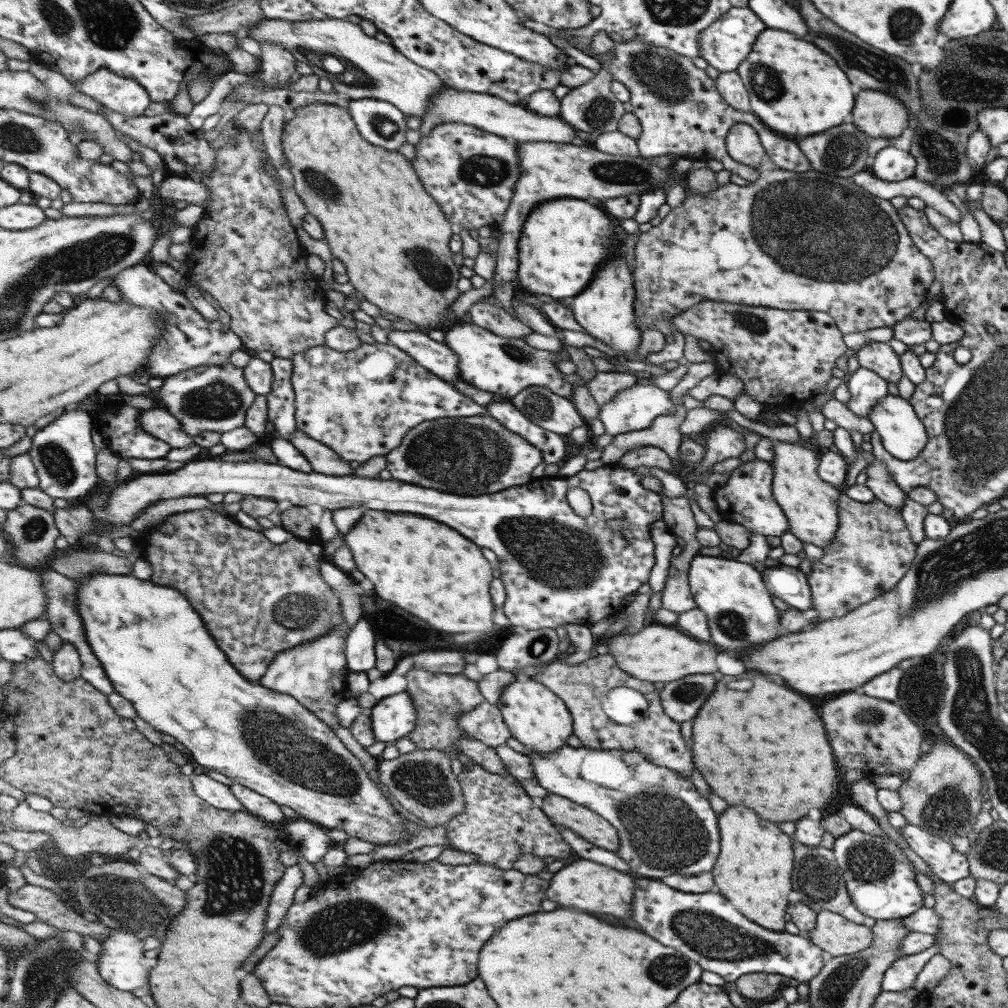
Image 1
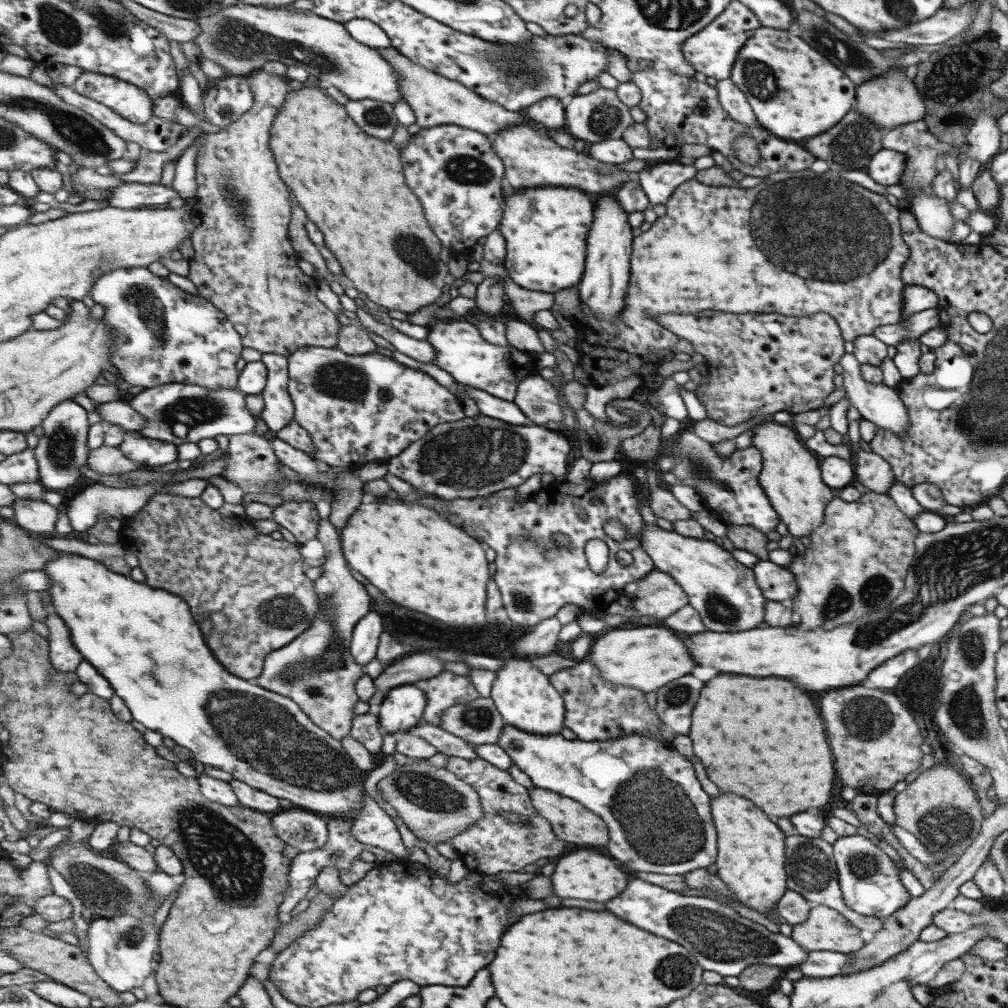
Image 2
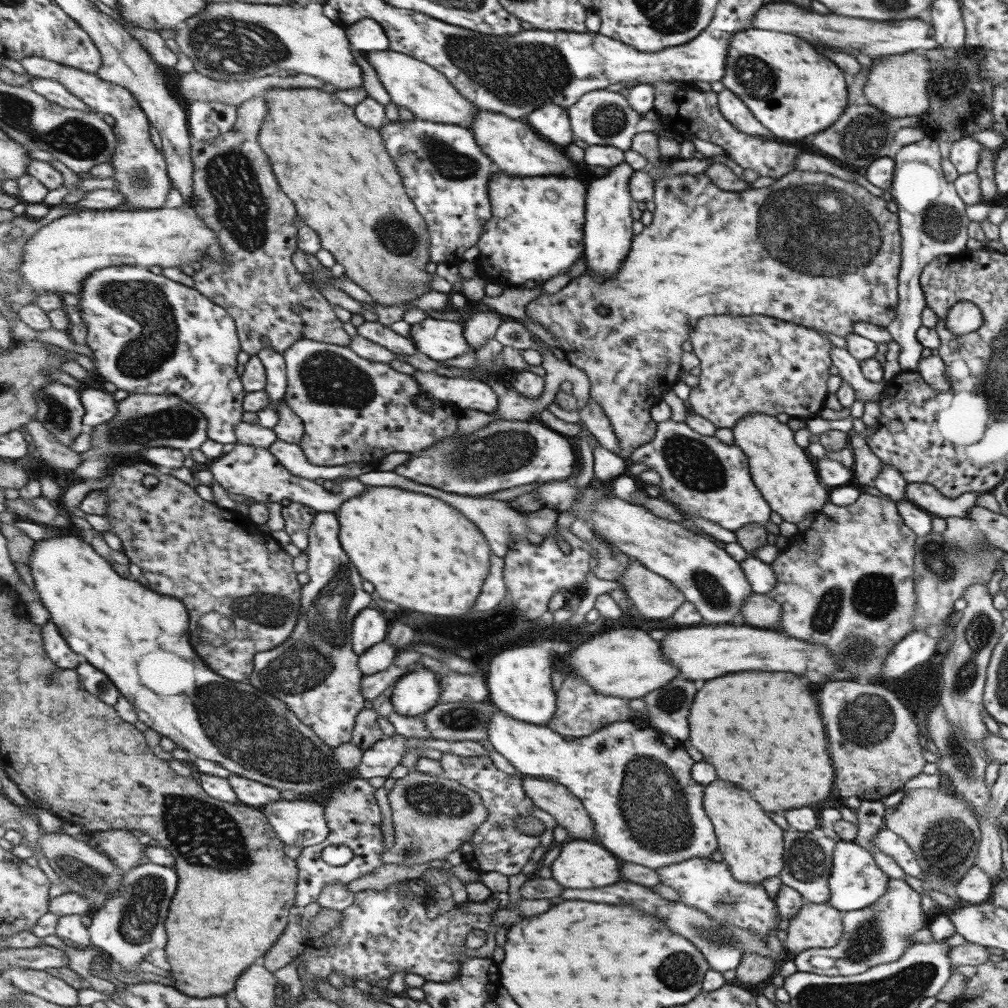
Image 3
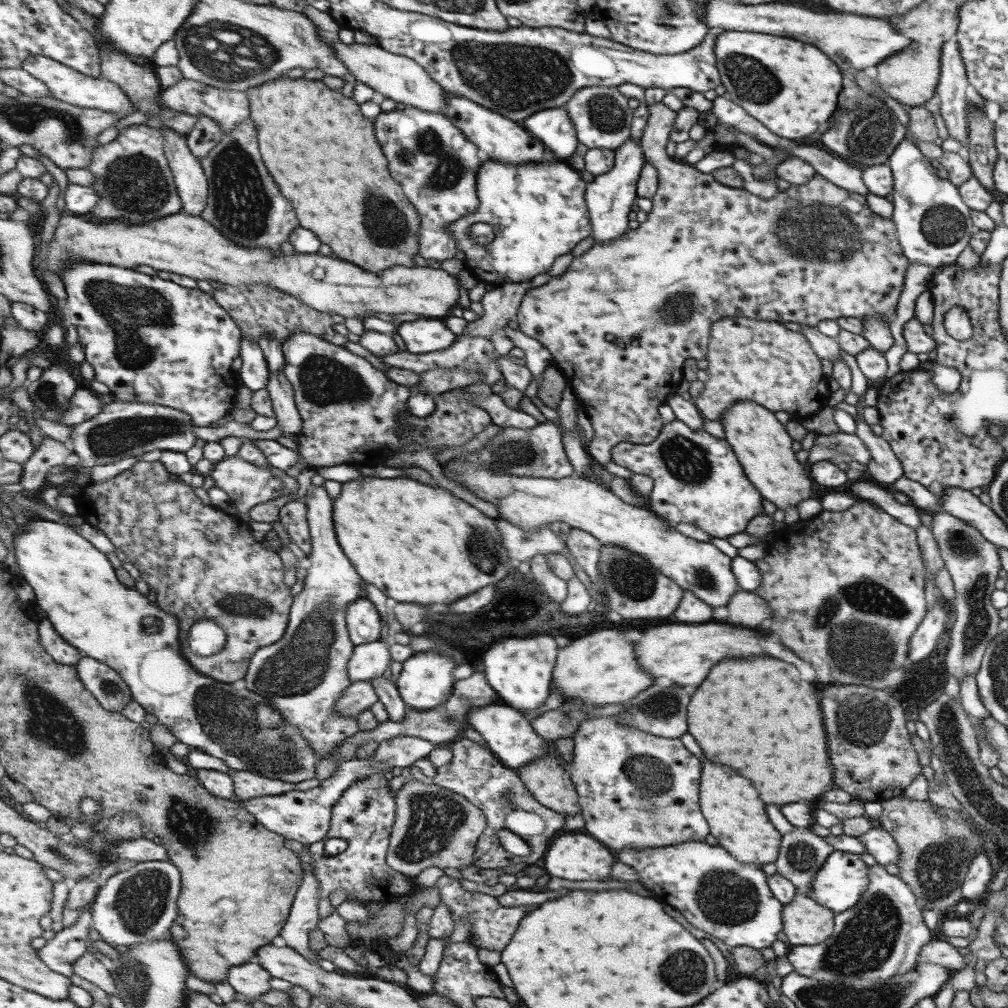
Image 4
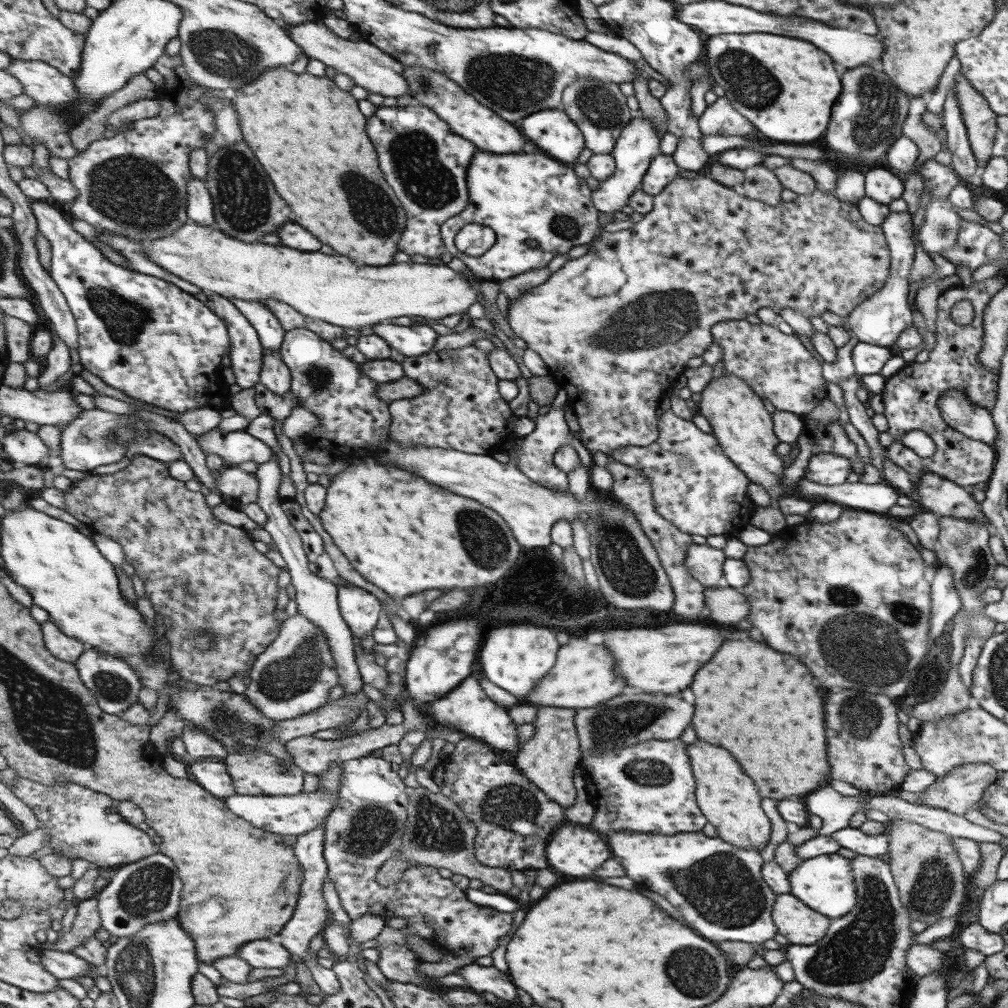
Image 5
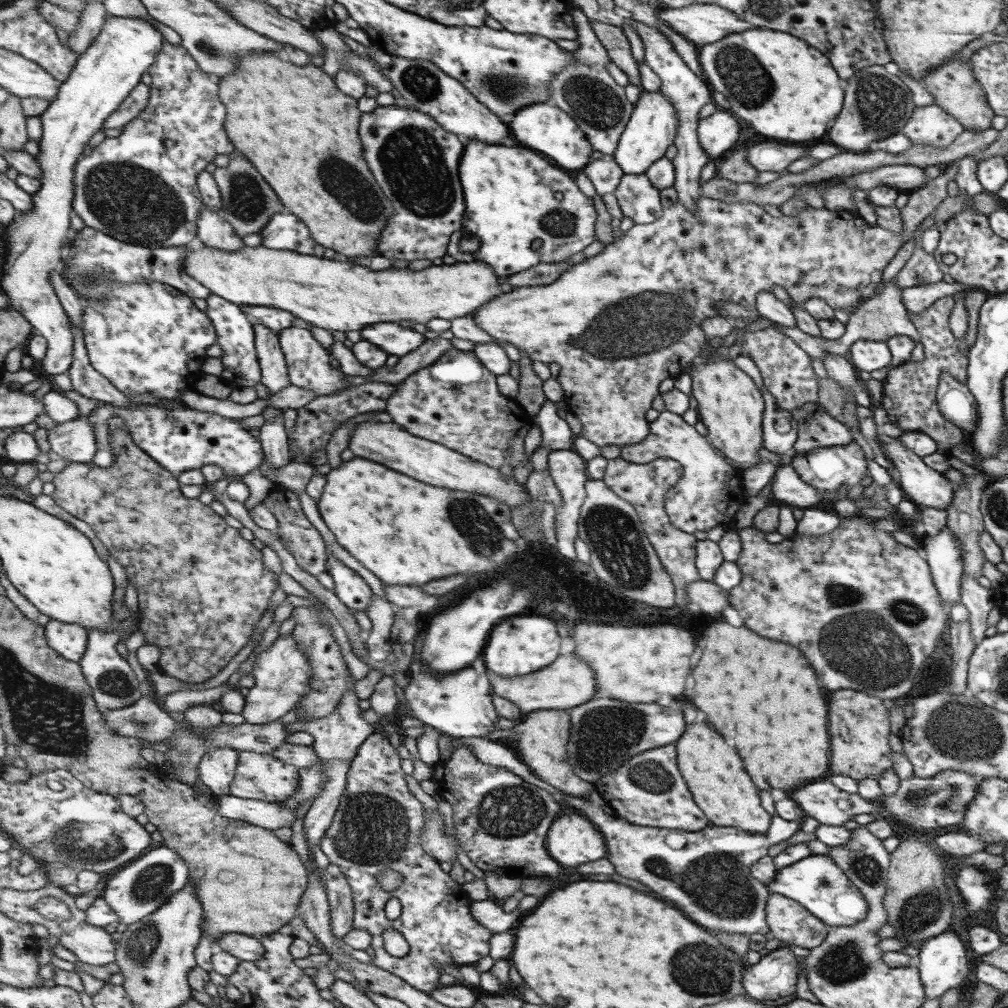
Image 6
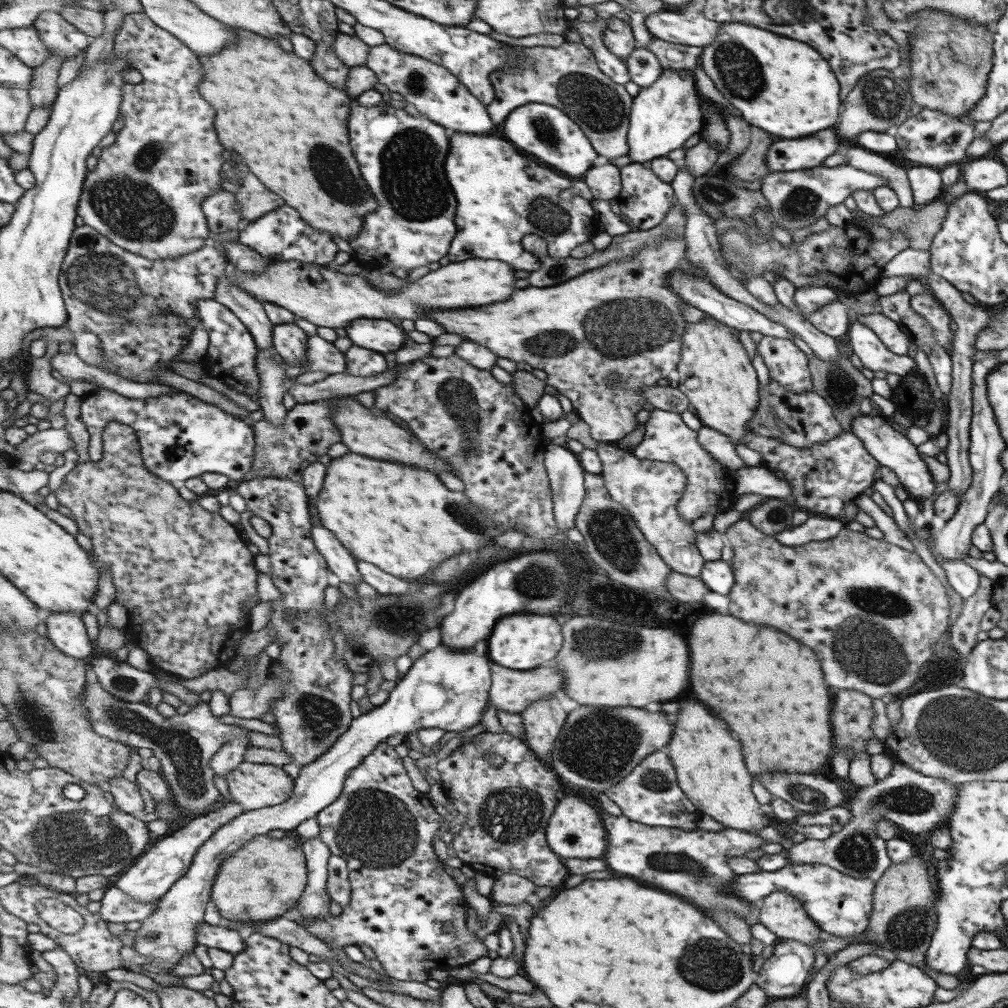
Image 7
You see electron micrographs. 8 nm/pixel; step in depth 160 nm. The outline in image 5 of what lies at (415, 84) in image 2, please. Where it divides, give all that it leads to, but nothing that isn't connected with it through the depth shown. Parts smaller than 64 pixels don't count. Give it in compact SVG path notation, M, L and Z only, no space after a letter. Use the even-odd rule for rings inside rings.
M311 20L300 25L288 25L288 33L290 37L304 50L310 58L320 60L327 65L328 68L334 68L337 73L347 74L355 79L357 85L366 89L369 93L381 93L383 96L405 96L405 94L412 97L412 90L409 88L409 83L404 77L404 68L400 60L393 58L393 55L385 52L381 47L375 46L373 43L363 41L351 41L347 38L341 38L335 34L323 20Z

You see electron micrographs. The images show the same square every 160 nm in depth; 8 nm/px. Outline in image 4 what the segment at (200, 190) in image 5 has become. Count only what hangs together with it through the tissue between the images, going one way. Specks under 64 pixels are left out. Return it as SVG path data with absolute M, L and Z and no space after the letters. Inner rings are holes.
M163 126L163 136L165 136L164 150L184 210L189 214L202 216L209 198L209 182L202 162L189 149L187 134L179 134Z

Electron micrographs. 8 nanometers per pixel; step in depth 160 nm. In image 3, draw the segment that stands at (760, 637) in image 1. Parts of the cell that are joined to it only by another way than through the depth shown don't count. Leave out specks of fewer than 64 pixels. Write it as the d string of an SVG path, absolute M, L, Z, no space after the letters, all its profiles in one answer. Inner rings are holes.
M575 477L564 481L541 483L534 488L541 507L551 508L560 514L575 514L590 522L592 532L605 538L621 552L632 556L649 567L684 594L686 602L700 612L703 624L717 626L743 626L741 606L751 594L738 562L709 538L693 533L684 526L653 514L648 508L617 498L612 492L601 498L592 487L578 487Z

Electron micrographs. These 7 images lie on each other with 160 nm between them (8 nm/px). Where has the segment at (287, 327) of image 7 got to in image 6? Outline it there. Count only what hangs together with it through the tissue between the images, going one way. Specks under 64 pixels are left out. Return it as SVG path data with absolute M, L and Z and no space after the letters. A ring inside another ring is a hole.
M295 326L285 328L280 332L279 338L286 356L292 385L313 390L318 396L339 394L341 391L351 388L351 385L347 383L347 374L343 373L340 367L338 369L331 367L330 349L323 348L321 342L313 338L310 329Z

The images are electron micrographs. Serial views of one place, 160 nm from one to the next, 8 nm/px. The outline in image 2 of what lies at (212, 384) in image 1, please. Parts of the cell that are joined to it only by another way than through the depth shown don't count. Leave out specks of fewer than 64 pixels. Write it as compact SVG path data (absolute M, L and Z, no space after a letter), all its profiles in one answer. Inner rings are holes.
M169 383L145 389L128 402L145 417L145 424L138 431L129 431L156 441L178 446L187 442L198 443L204 438L221 435L253 434L257 430L257 416L248 409L247 395L237 389L205 389L199 385Z

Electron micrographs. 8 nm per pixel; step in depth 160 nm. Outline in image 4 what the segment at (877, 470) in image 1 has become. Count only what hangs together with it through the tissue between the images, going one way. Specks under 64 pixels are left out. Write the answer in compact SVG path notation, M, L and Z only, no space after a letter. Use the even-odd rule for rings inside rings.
M837 431L830 435L815 432L813 444L808 450L805 467L819 461L827 461L829 458L838 457L839 454L847 454L860 465L867 464L870 454L865 445L857 438L857 435Z

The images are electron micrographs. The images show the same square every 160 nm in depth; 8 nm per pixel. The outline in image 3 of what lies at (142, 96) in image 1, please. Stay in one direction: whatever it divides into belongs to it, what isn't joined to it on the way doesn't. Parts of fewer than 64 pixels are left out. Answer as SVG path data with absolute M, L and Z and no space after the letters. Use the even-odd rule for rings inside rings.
M30 56L18 62L26 73L64 84L75 96L79 96L81 101L89 107L95 108L97 114L110 115L115 120L118 144L110 162L115 166L115 179L119 183L117 190L124 194L126 200L123 206L117 208L151 210L161 209L165 206L172 186L167 161L164 154L159 152L157 146L151 142L149 118L128 88L114 82L107 82L95 73L65 66L40 56Z

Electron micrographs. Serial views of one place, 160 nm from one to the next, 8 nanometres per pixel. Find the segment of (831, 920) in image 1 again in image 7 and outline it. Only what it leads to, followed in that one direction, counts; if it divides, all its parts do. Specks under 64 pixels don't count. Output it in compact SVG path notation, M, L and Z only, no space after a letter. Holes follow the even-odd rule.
M773 891L758 903L758 920L777 939L796 940L811 946L823 931L807 916L801 903L783 891Z

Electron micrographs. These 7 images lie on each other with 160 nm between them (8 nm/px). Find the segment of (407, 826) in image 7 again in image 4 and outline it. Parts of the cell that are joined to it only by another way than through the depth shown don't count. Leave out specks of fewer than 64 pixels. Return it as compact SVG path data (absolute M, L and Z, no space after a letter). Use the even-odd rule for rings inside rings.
M385 772L375 773L355 781L344 796L336 804L332 814L332 825L327 838L342 838L348 843L345 851L338 855L325 853L325 840L312 844L311 849L315 866L313 874L320 882L319 912L322 918L331 916L331 894L335 890L345 890L348 900L359 902L394 902L395 898L403 898L417 894L421 890L417 877L397 876L397 872L389 867L388 850L390 838L396 823L396 793L391 790ZM442 876L437 881L436 887L440 894L440 900L451 909L454 922L461 922L464 918L468 918L470 922L469 941L477 947L486 947L487 950L503 952L507 948L507 944L511 942L511 938L515 936L521 920L529 912L529 906L523 906L523 908L521 906L515 908L503 907L495 896L467 891L461 886L459 879L451 876Z

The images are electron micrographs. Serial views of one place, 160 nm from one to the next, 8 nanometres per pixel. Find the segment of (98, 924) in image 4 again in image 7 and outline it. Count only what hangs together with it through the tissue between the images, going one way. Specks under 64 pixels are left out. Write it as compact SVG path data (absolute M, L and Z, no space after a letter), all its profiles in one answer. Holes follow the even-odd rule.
M216 775L216 785L225 796L223 806L200 817L194 817L186 827L173 830L167 836L154 840L145 854L141 855L138 861L130 867L130 870L126 870L117 878L116 888L130 894L140 903L150 903L163 898L172 886L189 872L198 848L209 840L221 826L244 814L245 807L230 798L228 780L223 775Z

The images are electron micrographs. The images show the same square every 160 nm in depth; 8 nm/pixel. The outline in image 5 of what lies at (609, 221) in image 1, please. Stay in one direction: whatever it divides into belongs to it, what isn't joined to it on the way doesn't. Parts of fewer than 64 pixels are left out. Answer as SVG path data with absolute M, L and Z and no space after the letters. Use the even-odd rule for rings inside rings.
M477 152L473 157L473 166L469 166L468 189L471 198L468 207L443 225L445 244L455 258L461 258L465 265L483 280L507 280L517 274L543 268L555 256L568 254L577 246L593 244L601 233L600 210L593 202L591 190L584 180L577 177L573 165L561 164L545 154L493 154L493 152ZM468 224L485 224L491 226L499 242L483 256L469 256L456 246L457 233Z

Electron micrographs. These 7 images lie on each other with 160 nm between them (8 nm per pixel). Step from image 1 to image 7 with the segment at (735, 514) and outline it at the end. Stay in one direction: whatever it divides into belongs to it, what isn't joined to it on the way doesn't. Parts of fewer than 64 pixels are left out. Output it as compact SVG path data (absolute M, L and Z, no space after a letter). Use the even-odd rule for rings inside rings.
M653 409L650 419L645 424L643 440L634 449L639 458L671 462L683 472L685 492L678 500L677 510L689 524L708 510L716 514L730 510L736 501L737 495L731 493L722 478L723 467L696 441L696 432L681 422L681 418L673 411Z

